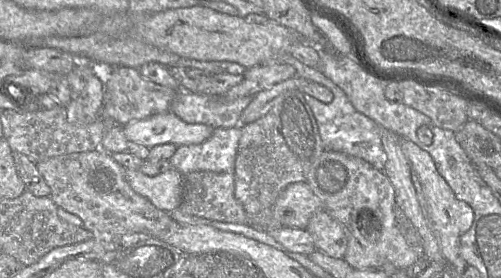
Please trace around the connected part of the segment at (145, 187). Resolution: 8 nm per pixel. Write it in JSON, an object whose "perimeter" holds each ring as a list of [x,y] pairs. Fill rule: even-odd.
{"perimeter":[[[174,168],[156,176],[126,169],[126,180],[136,193],[164,212],[170,213],[181,205],[184,175]]]}

